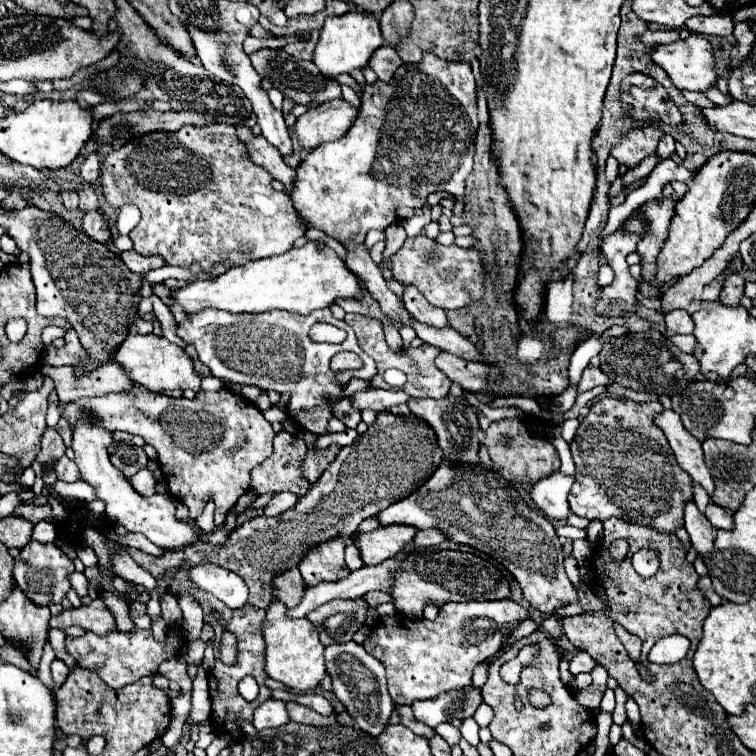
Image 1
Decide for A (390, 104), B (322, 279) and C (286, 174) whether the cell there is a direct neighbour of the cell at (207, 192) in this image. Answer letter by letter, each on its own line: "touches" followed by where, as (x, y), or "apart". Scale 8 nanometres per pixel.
A: touches (297, 213)
B: touches (260, 258)
C: touches (249, 154)

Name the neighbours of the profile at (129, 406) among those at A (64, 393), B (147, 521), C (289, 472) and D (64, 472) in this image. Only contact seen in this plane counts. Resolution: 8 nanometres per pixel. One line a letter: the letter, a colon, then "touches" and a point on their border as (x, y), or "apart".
A: touches (97, 396)
B: touches (102, 425)
C: touches (261, 462)
D: apart

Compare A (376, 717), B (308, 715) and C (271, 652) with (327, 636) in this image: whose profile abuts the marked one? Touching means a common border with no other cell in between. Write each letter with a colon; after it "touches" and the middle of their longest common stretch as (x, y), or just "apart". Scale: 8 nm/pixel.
A: touches (338, 643)
B: apart
C: touches (316, 630)

